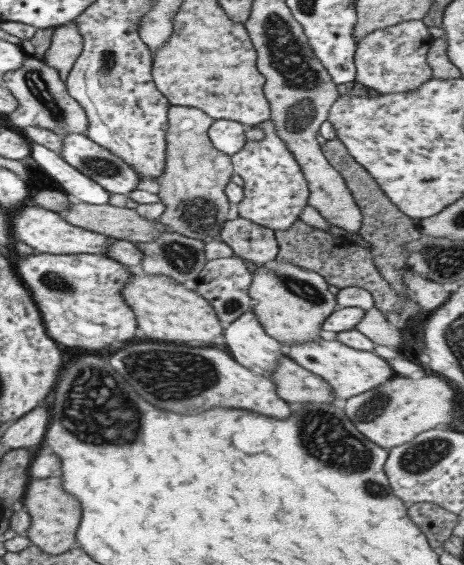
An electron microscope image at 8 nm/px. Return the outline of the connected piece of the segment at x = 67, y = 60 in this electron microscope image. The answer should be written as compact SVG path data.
M75 23L58 26L53 33L51 44L47 50L46 63L58 70L62 81L66 82L70 70L83 50L83 37Z

